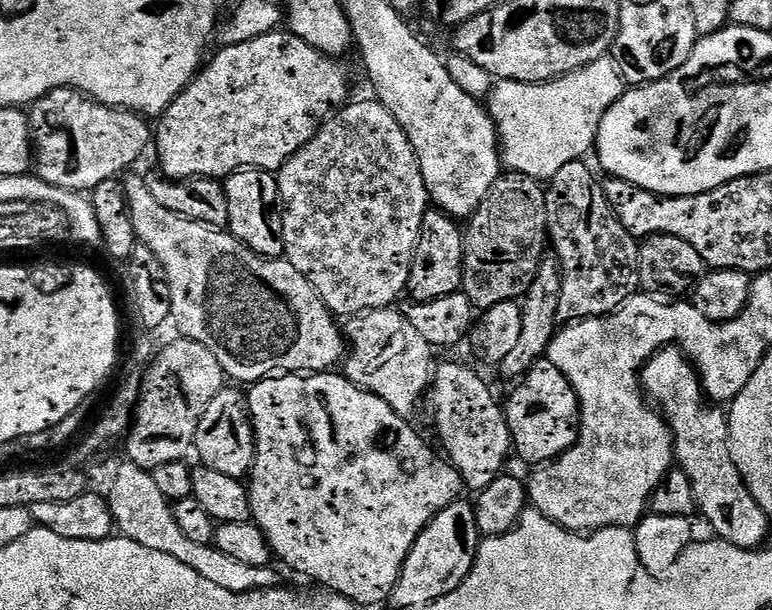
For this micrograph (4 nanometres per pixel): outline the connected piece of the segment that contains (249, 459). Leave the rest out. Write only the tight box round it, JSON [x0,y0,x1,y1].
[195,390,256,481]

